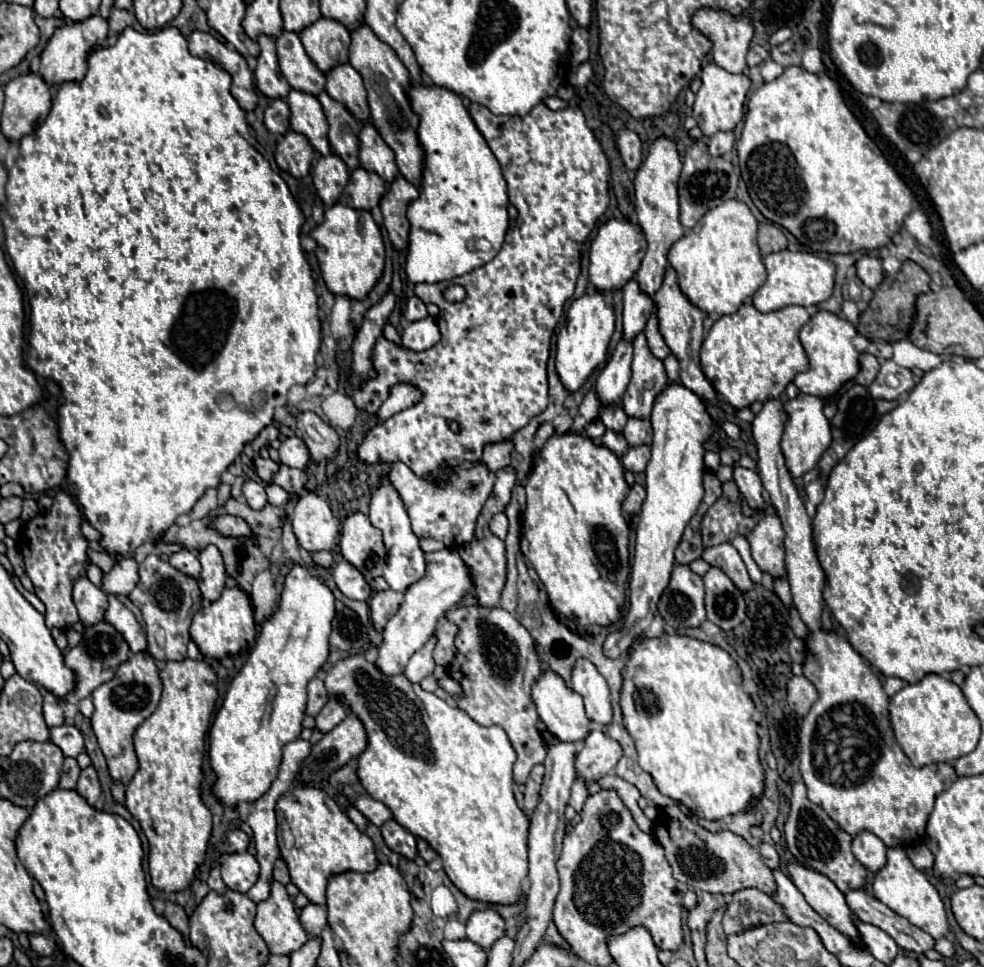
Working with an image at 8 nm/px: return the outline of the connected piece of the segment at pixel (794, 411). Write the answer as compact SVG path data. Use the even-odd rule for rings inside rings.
M800 394L794 400L786 400L786 412L790 412L790 420L786 422L786 432L782 436L780 446L782 446L786 466L792 474L792 478L800 478L806 472L810 472L818 464L824 450L830 446L830 440L832 440L830 438L830 422L824 416L822 408L824 408L824 400L816 398L816 396Z

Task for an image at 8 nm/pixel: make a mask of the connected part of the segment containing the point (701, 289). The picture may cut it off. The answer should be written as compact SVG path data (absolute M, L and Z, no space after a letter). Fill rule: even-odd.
M732 198L710 208L692 230L672 244L668 260L678 274L682 292L692 304L712 316L734 314L766 282L756 232L758 222L750 208L742 200Z

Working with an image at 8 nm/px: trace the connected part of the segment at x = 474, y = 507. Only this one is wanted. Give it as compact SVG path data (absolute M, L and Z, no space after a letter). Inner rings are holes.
M394 462L388 472L390 472L390 480L394 480L394 488L398 488L406 504L412 522L412 532L418 538L440 540L446 544L446 548L460 548L462 544L474 538L476 518L494 488L494 472L490 472L484 462L478 464L462 462L458 466L450 466L444 462L440 466L440 476L444 480L428 480L416 476L402 462Z

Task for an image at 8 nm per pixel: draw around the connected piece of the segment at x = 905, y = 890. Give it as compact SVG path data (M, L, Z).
M888 848L888 864L876 874L872 892L880 902L884 902L888 908L910 920L914 926L918 926L932 938L942 938L948 934L950 926L938 890L928 882L924 872L912 864L904 848Z

